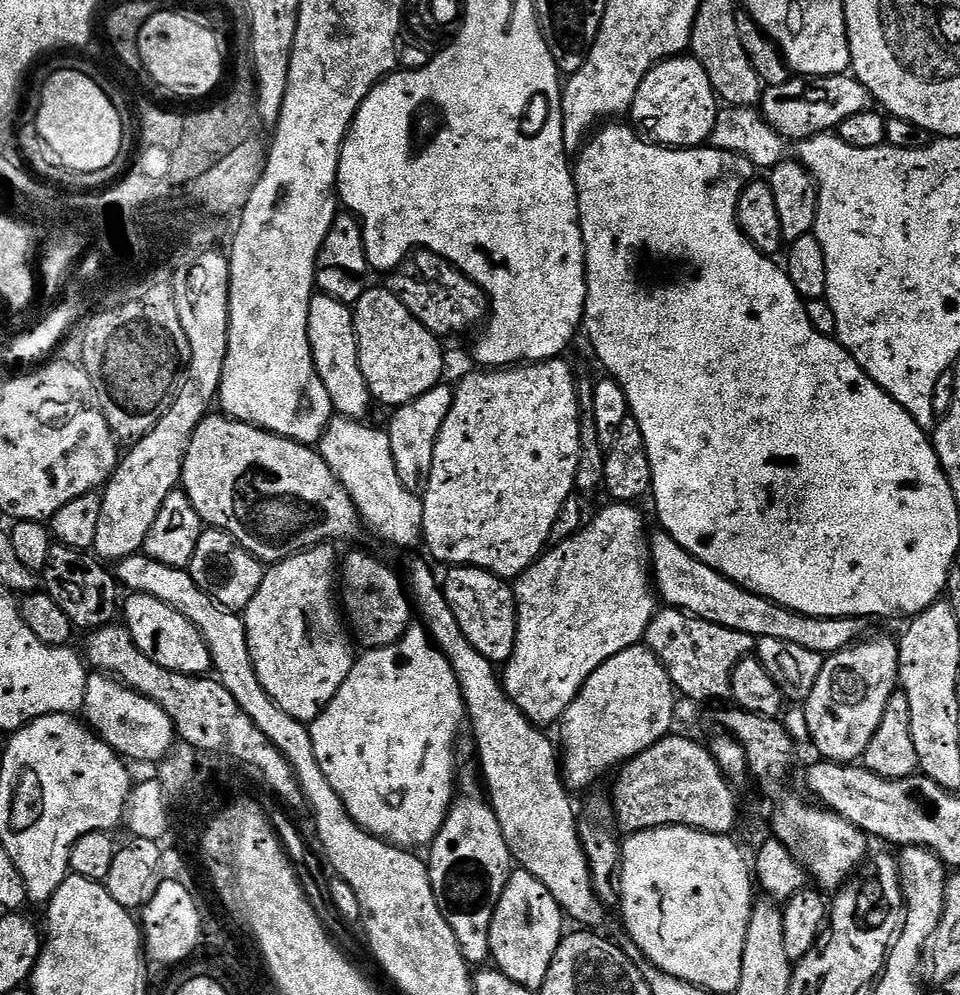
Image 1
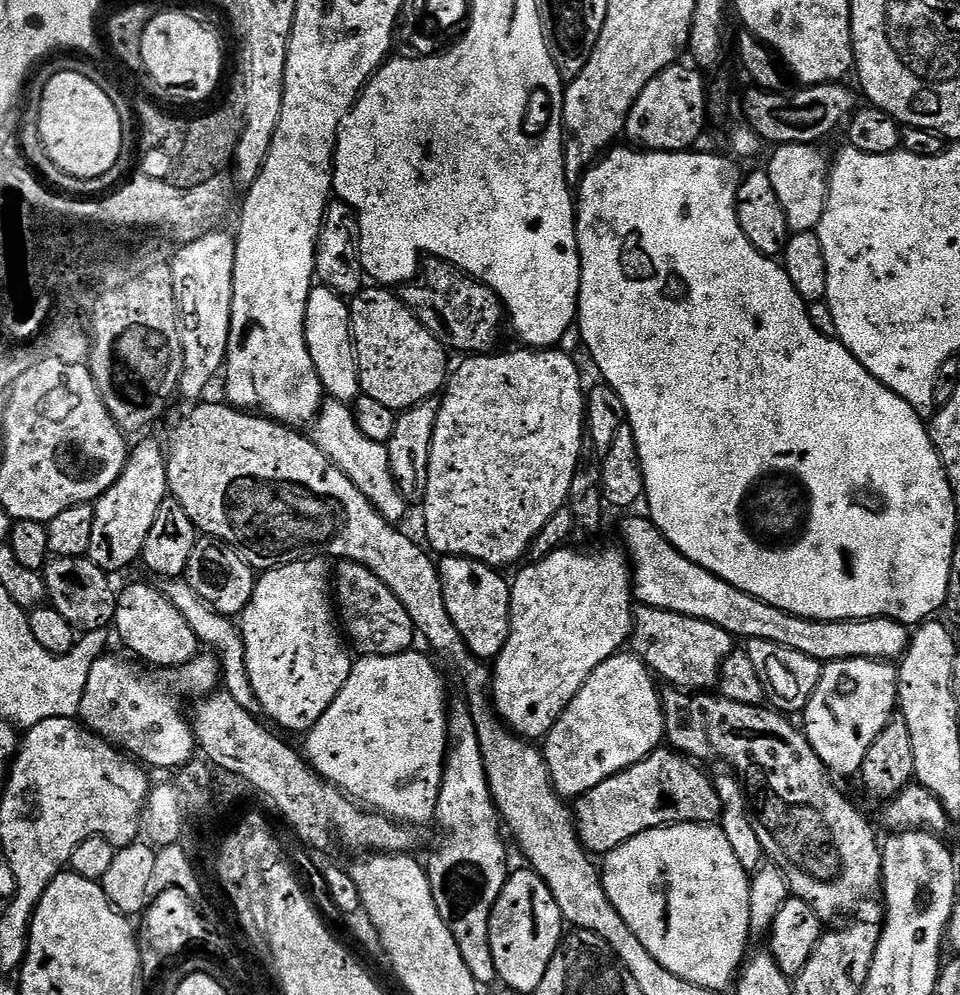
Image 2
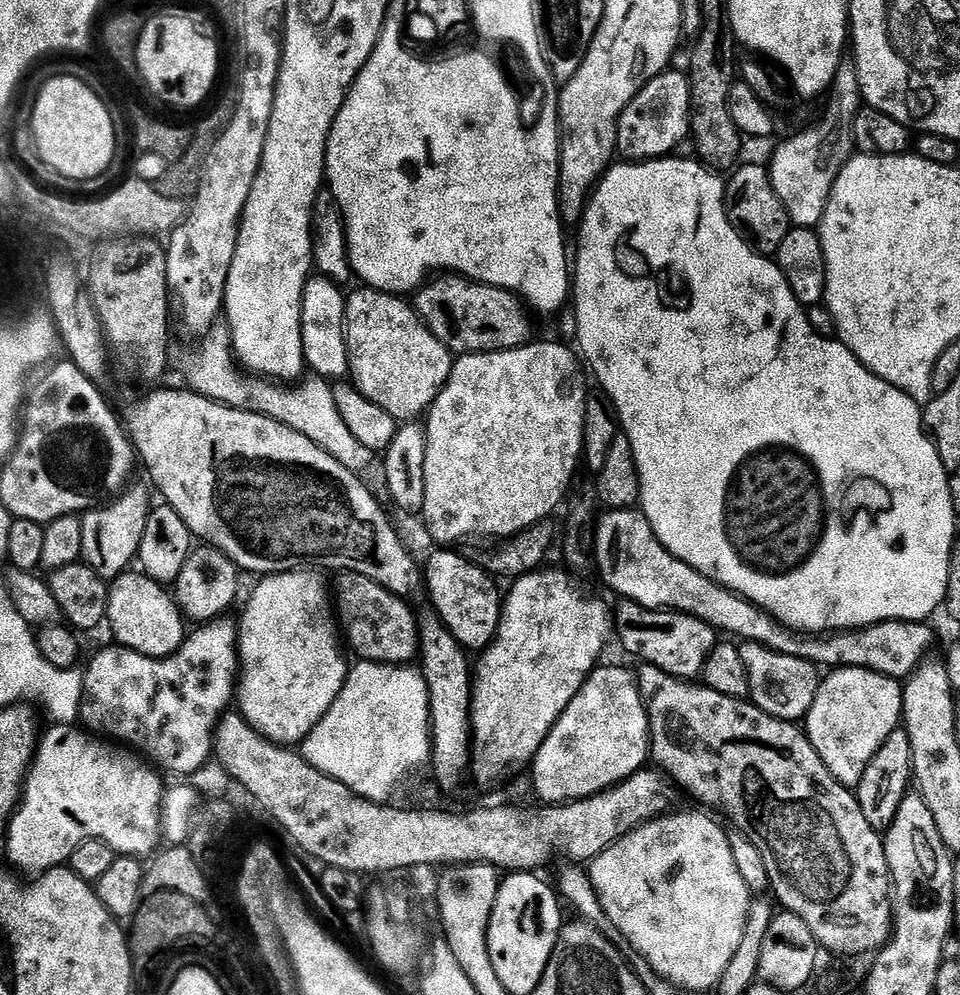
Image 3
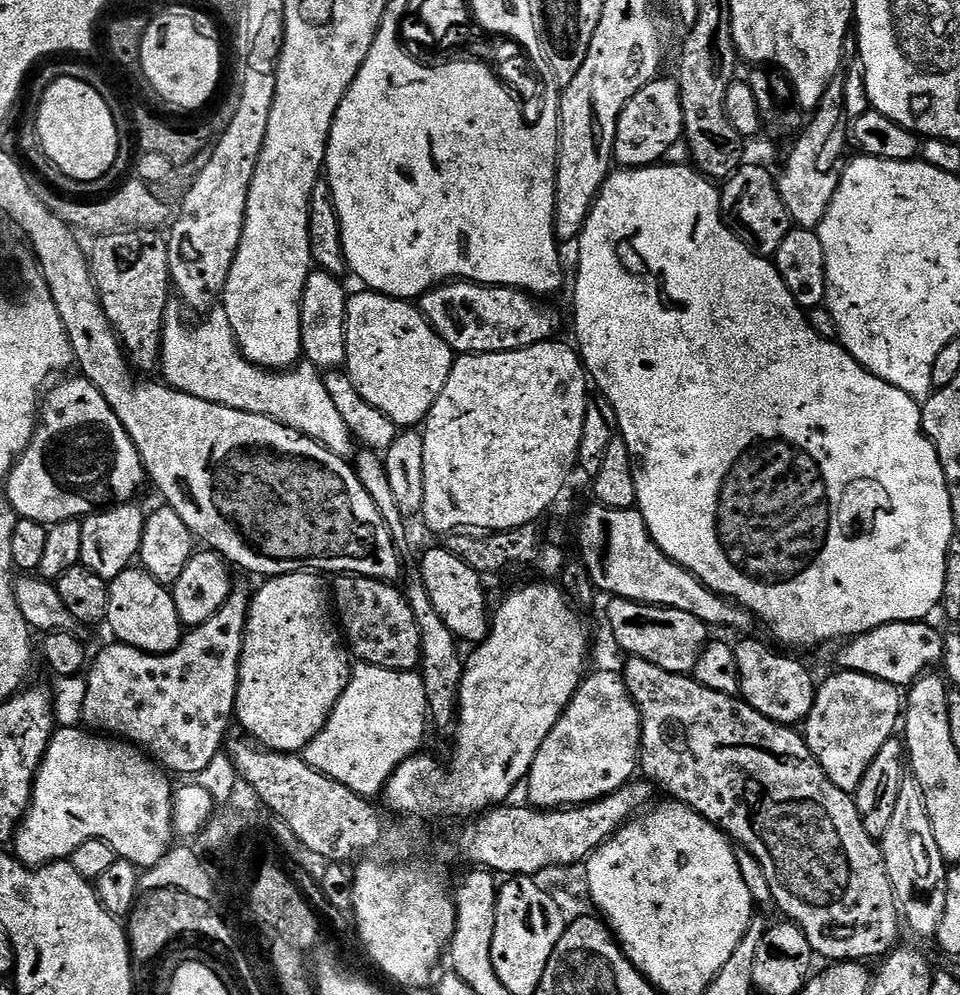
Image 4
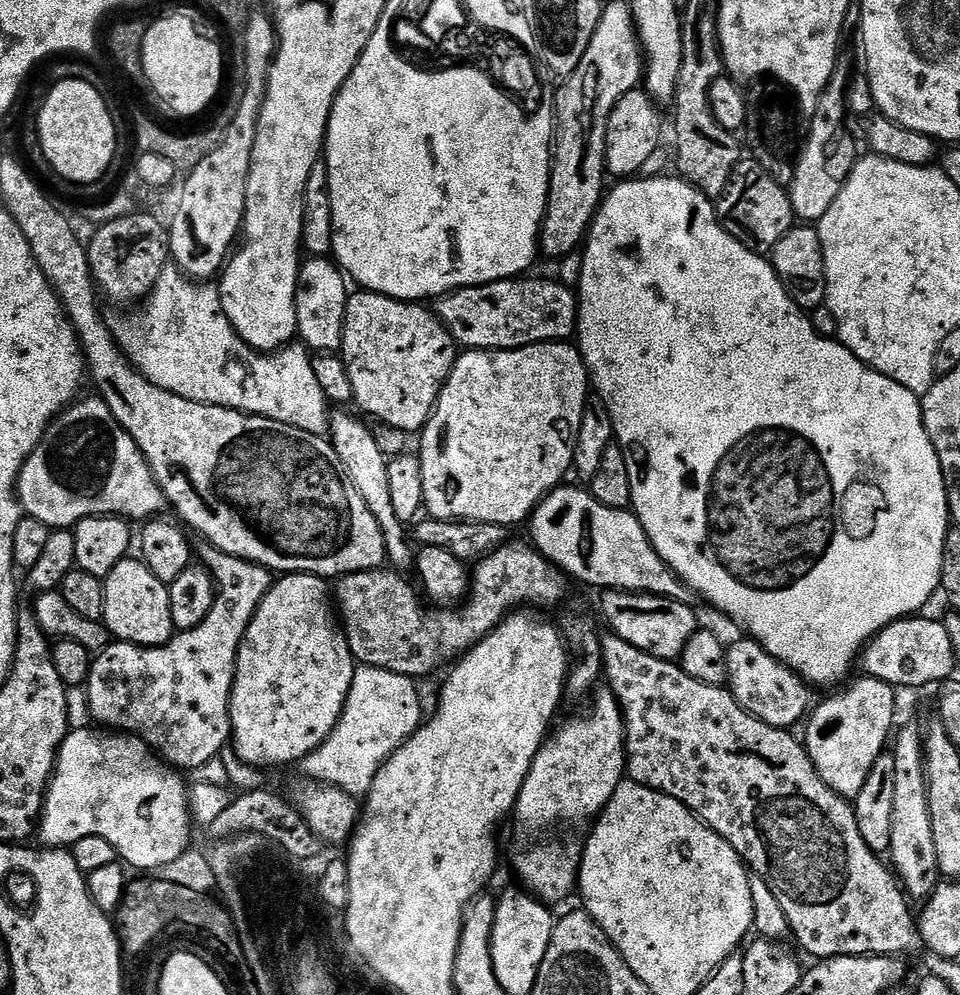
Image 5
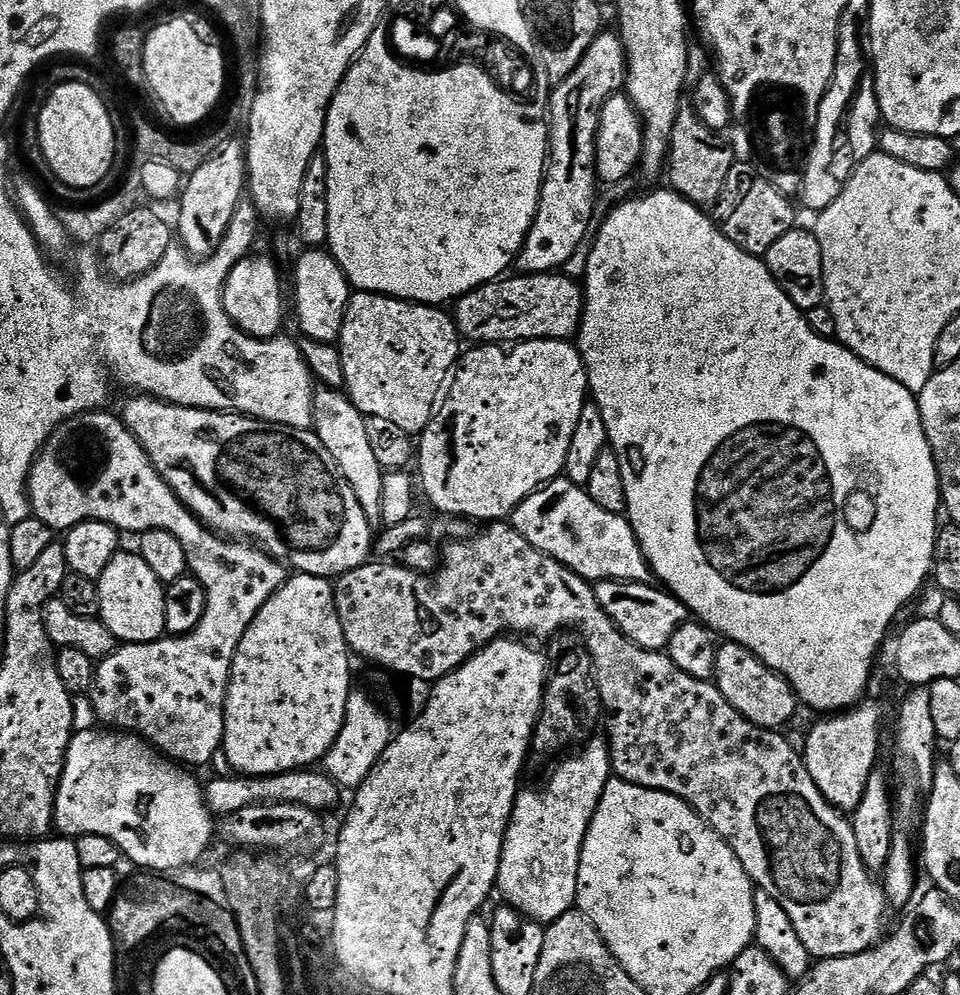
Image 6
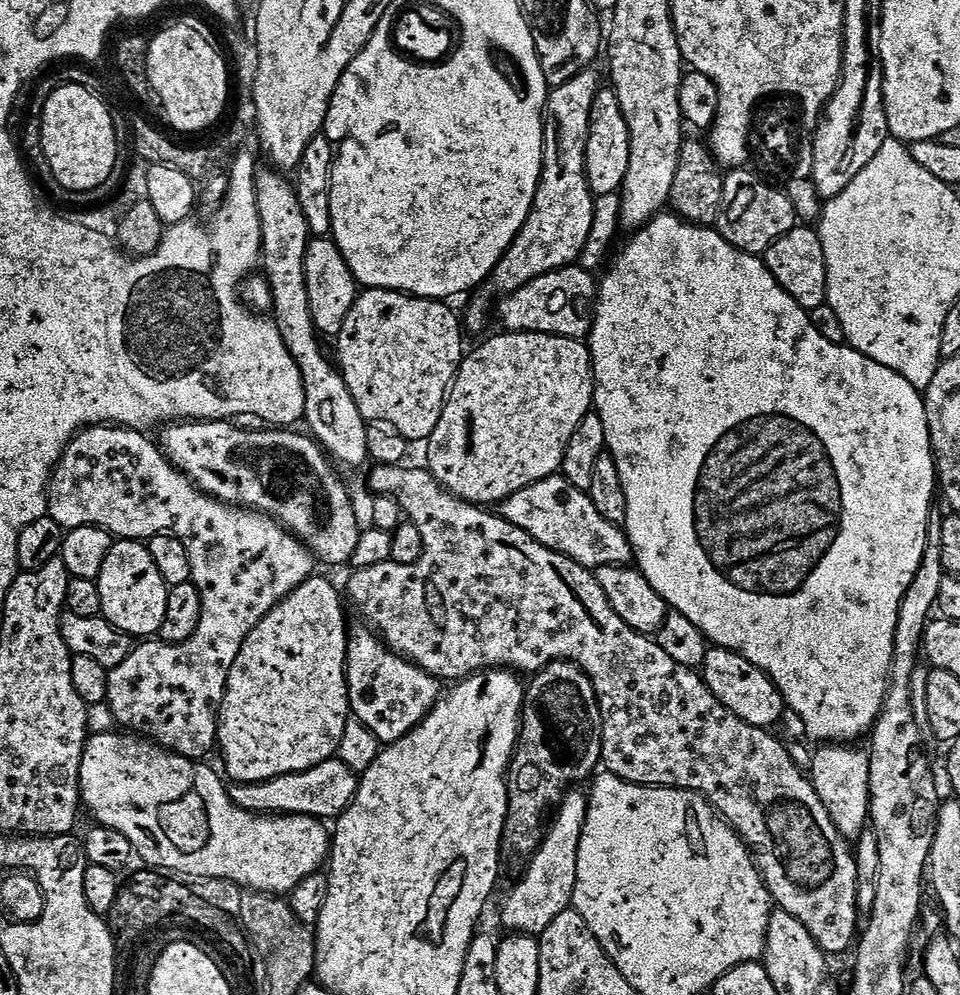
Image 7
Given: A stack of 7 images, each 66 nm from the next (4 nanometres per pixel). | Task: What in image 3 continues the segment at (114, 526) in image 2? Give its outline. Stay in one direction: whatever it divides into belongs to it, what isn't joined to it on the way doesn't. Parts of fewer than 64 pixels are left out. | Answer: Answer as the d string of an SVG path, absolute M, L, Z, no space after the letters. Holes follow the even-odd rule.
M130 488L121 491L115 499L108 502L113 504L97 506L82 516L83 563L90 565L103 580L109 582L133 567L140 554L142 534L146 534L148 516L154 507L154 501L148 497L146 489Z

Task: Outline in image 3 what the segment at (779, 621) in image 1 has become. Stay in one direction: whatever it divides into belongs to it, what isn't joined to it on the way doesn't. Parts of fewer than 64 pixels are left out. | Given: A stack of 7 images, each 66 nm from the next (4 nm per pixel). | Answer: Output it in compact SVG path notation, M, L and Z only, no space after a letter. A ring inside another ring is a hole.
M631 508L619 510L608 510L599 517L596 525L596 546L594 549L594 564L600 568L600 576L606 583L612 584L614 591L624 600L633 600L647 608L659 608L674 612L684 612L687 616L698 618L706 622L717 633L735 638L737 641L758 642L778 654L790 654L790 658L802 658L806 662L819 666L824 670L835 670L838 668L869 668L883 676L895 676L907 678L911 676L913 669L917 667L928 654L928 646L932 642L932 632L924 622L915 620L883 620L881 624L872 624L869 628L859 630L841 630L831 634L805 634L795 632L787 628L782 622L778 622L766 610L759 608L757 604L751 604L744 596L724 588L721 584L715 584L710 578L706 578L694 566L674 558L666 546L654 534L650 522L644 517L643 511Z

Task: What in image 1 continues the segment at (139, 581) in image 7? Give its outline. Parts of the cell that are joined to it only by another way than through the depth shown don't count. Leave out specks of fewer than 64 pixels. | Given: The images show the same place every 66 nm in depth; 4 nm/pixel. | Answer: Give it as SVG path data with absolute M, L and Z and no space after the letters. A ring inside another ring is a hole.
M141 592L127 598L129 600L122 604L122 620L142 654L158 662L158 666L171 672L180 672L183 676L203 677L211 669L211 652L202 634L182 614L178 614L178 610Z

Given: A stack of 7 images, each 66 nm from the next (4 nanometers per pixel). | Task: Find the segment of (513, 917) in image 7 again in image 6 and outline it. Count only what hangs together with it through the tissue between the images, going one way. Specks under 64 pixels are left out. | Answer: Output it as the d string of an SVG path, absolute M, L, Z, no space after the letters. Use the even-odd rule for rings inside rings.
M593 738L580 750L577 756L569 755L564 758L569 760L559 761L561 764L553 770L552 777L545 782L544 788L525 787L517 792L512 817L508 820L508 828L504 832L496 888L504 895L503 903L507 907L523 912L528 919L535 920L541 926L553 924L558 918L562 918L562 914L573 911L578 890L578 866L582 858L582 842L586 842L586 830L590 830L590 822L598 810L598 804L602 802L602 794L614 776L612 753L607 739Z

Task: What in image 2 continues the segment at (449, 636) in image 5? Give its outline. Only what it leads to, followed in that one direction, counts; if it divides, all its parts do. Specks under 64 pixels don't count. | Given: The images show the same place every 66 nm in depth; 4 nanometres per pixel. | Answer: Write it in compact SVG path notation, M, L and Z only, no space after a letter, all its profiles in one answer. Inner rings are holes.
M341 560L335 565L334 604L347 639L360 656L393 656L413 647L414 629L410 614L406 614L402 602L398 602L395 594L366 570L366 566L349 560Z

